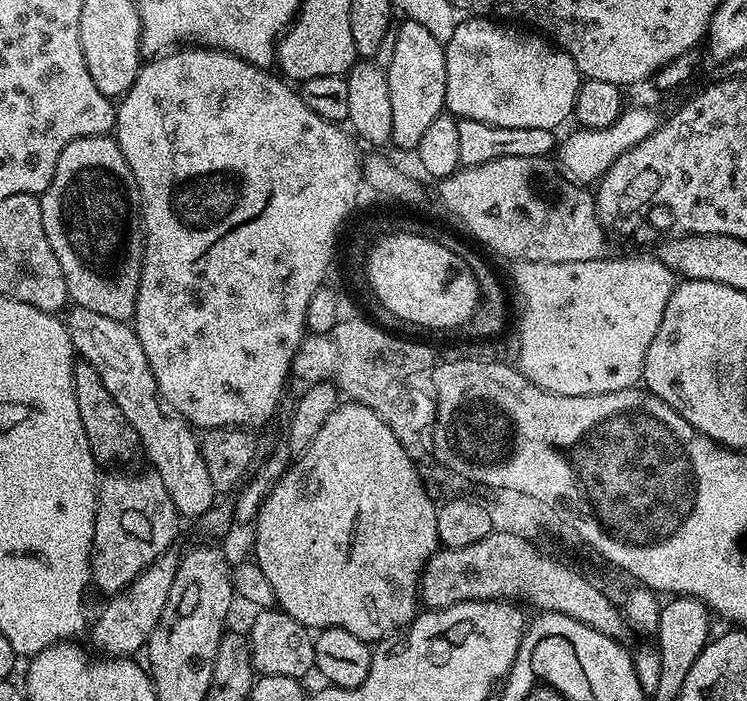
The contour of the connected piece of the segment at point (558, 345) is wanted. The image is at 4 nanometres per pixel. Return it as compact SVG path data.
M636 254L640 256L616 256L605 258L602 260L591 260L590 262L526 262L525 260L519 261L515 265L516 268L512 272L512 284L516 287L516 300L514 296L514 304L520 307L520 325L517 326L516 332L520 335L520 361L518 367L524 376L530 381L534 382L534 386L538 386L547 392L553 392L559 396L593 396L594 394L610 394L614 390L626 390L627 388L637 387L641 383L644 375L644 363L646 362L646 350L650 350L650 342L654 342L654 334L658 334L658 326L662 326L662 314L666 310L666 302L670 302L670 294L676 289L678 277L676 273L671 272L667 266L658 258L650 254Z

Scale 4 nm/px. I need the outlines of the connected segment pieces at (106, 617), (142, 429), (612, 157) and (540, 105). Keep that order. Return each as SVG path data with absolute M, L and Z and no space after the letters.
M169 550L159 556L134 582L111 597L112 600L100 612L96 621L91 621L92 644L108 658L128 658L147 645L150 634L154 634L154 626L158 626L158 618L162 618L162 610L166 610L166 598L170 595L170 586L174 582L174 574L178 574L180 556Z
M74 306L69 310L71 312L66 316L66 323L73 351L85 363L94 366L106 390L134 426L143 455L148 456L151 462L149 465L159 474L181 517L202 518L213 509L216 491L201 456L199 437L188 421L165 410L153 370L135 329L125 321L95 314L84 307Z
M632 108L621 112L620 117L610 126L605 128L581 128L577 127L568 137L561 139L558 144L560 152L560 164L569 172L571 179L580 186L592 186L599 181L600 177L614 166L622 154L626 154L638 142L642 142L662 123L662 116L659 116L652 108Z
M464 18L459 21L454 30L453 37L448 43L444 44L444 57L446 58L446 102L445 109L451 115L462 120L477 120L478 122L486 122L494 126L538 126L539 128L559 129L559 124L564 119L569 119L574 110L574 102L578 98L578 90L582 83L580 71L576 69L575 62L570 58L570 54L566 54L564 49L555 43L549 42L543 35L529 34L527 31L521 30L516 26L509 26L504 22L497 22L492 18Z

